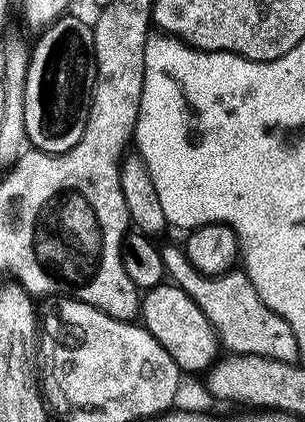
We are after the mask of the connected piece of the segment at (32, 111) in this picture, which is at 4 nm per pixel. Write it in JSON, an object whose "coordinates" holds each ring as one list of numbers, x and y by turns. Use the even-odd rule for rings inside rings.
{"coordinates":[[65,16,58,19,39,35,40,43,31,51,28,79,26,80,26,136,31,149,47,154,70,152,82,140,92,107,96,83,96,49,94,29,80,18]]}

